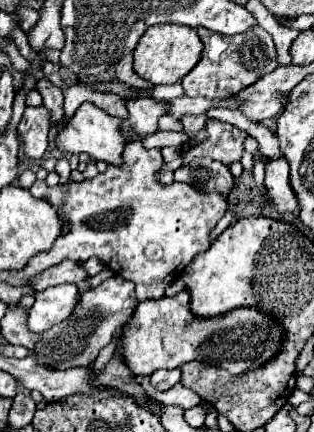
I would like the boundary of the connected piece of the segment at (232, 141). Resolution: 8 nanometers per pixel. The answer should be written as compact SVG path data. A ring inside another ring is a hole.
M209 120L207 122L207 132L209 138L195 148L191 148L185 156L183 162L193 160L195 156L209 156L213 160L219 160L223 164L231 164L241 160L243 154L243 140L247 138L245 132L239 132L235 126L219 122L219 120Z

